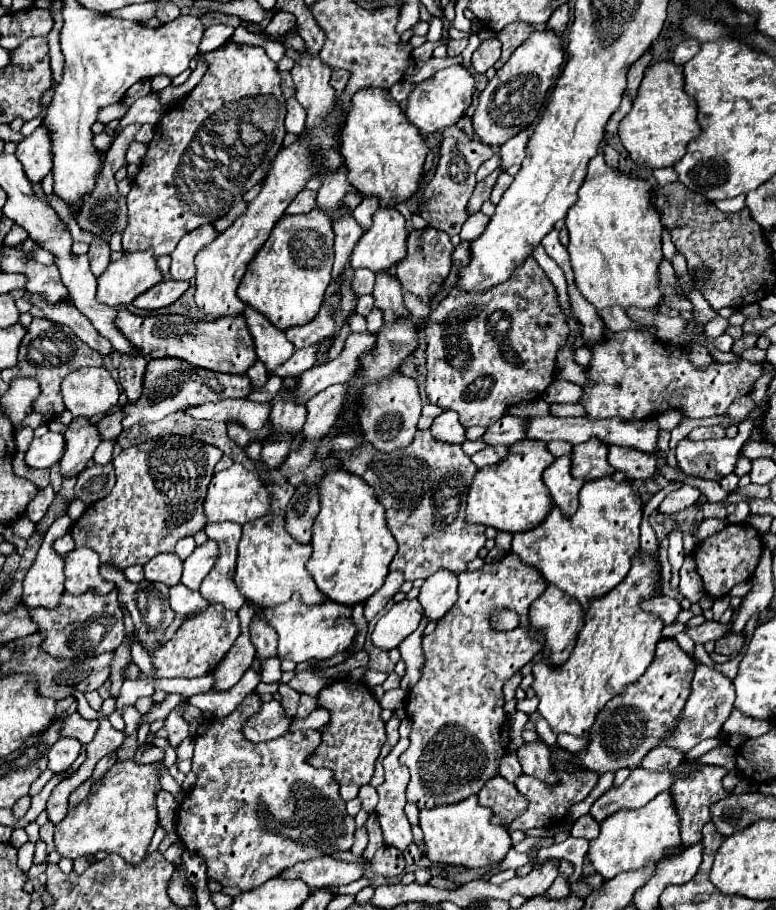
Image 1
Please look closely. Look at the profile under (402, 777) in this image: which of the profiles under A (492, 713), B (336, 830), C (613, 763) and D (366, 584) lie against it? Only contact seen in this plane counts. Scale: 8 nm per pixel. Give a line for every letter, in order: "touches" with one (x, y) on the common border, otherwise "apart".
A: touches (407, 768)
B: apart
C: apart
D: apart

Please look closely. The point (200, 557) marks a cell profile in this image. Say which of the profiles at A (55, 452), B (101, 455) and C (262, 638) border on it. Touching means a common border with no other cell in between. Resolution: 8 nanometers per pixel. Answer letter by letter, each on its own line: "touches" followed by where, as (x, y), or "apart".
A: apart
B: apart
C: apart

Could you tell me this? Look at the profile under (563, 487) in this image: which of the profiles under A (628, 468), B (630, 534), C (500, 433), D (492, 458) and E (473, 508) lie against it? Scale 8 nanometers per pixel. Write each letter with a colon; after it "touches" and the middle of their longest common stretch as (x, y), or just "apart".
A: apart
B: touches (576, 508)
C: apart
D: apart
E: touches (544, 482)

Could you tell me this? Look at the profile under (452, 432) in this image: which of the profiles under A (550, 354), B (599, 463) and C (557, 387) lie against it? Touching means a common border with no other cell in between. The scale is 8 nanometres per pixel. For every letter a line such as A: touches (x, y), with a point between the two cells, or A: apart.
A: touches (457, 417)
B: apart
C: apart

